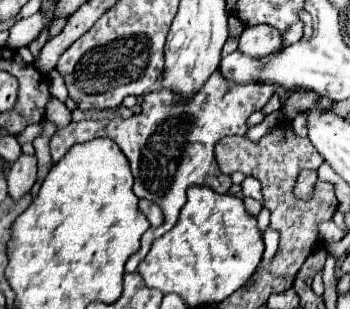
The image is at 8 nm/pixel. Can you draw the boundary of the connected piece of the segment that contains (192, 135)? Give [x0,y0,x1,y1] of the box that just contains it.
[51,72,275,272]

